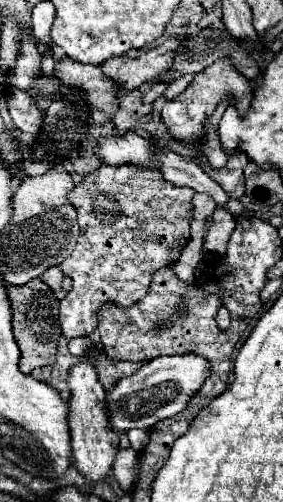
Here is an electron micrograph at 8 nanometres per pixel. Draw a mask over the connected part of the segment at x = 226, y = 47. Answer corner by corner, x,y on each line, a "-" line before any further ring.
204,28
198,36
190,34
190,42
186,42
186,48
180,50
180,56
176,58
170,74
164,78
164,82
170,82
174,78
180,78
188,72
202,72
204,68
212,66
218,58
230,58
234,68
244,74
246,78
254,80
258,76
256,60
248,58
248,52
242,44
238,44
226,30
220,28

